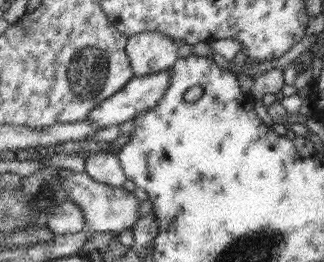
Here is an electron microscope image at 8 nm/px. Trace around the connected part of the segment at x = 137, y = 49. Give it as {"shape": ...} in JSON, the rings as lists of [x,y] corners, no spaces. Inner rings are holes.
{"shape":[[[163,33],[133,34],[126,42],[126,53],[135,75],[153,74],[172,68],[178,42]]]}

